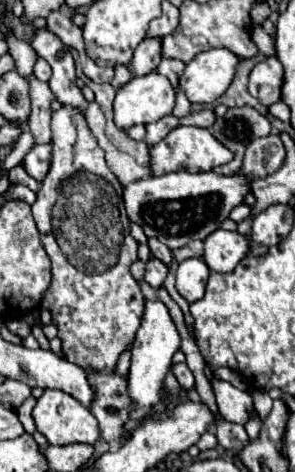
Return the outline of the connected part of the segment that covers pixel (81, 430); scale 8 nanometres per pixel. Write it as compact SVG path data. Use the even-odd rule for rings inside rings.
M45 390L43 396L37 400L37 406L33 408L33 420L37 430L47 438L49 444L65 446L73 442L83 444L95 444L99 440L99 428L95 416L89 412L89 408L81 406L73 396L61 392L61 390Z

